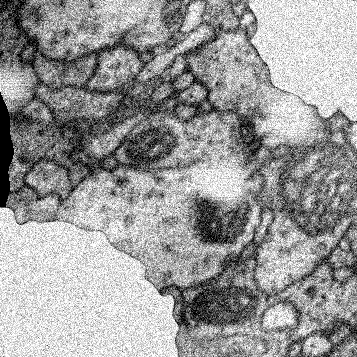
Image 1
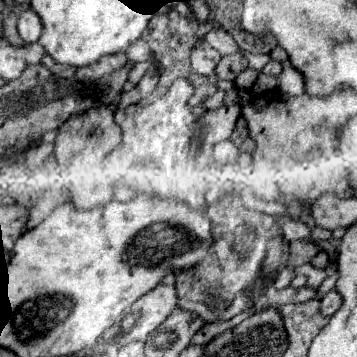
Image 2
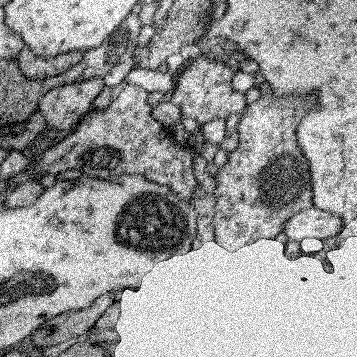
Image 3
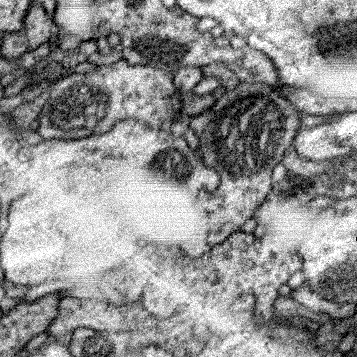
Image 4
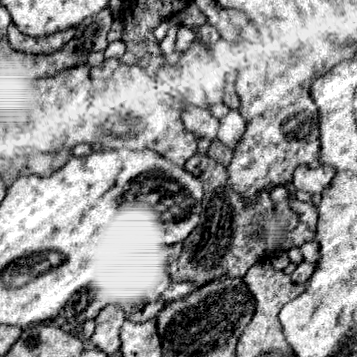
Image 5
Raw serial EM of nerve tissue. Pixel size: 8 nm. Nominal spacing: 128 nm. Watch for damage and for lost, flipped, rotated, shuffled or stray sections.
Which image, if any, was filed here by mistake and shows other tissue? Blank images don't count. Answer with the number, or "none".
none

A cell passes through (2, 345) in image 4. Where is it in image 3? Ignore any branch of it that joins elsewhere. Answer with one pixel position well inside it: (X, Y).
(57, 330)

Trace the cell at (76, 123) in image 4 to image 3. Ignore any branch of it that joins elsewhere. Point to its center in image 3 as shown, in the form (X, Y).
(126, 130)

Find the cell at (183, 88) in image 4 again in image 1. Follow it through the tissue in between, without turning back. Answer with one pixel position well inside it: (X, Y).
(261, 126)

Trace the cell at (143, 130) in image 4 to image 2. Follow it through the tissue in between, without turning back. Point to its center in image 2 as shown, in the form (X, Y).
(70, 280)

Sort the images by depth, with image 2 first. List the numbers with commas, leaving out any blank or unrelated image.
2, 5, 3, 1, 4

